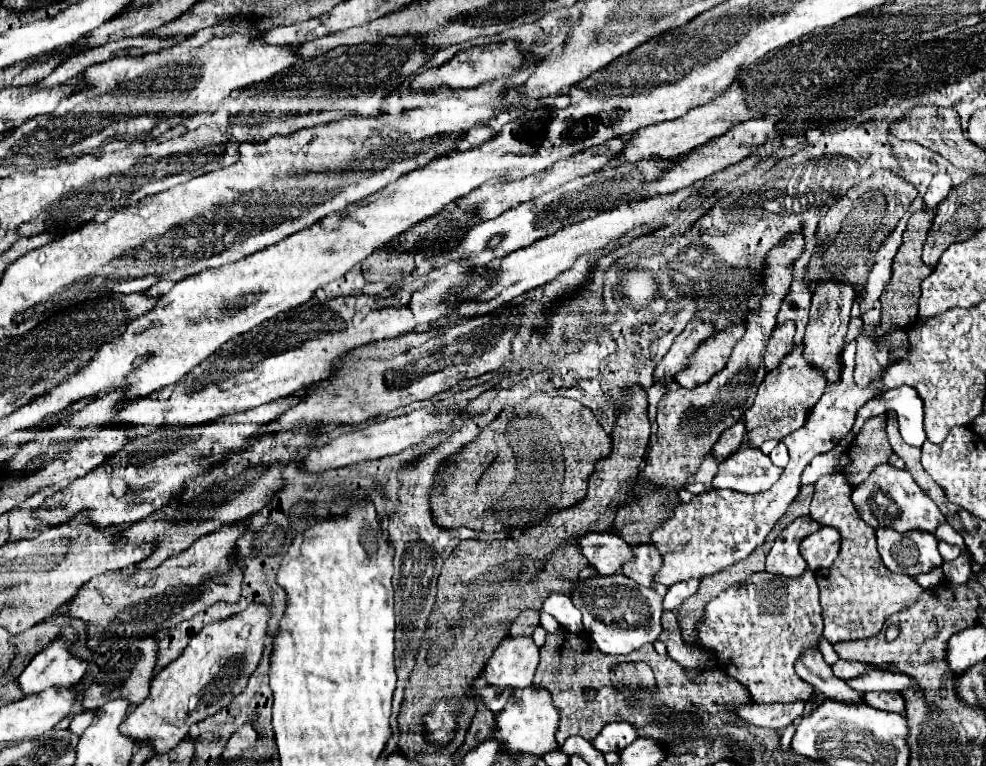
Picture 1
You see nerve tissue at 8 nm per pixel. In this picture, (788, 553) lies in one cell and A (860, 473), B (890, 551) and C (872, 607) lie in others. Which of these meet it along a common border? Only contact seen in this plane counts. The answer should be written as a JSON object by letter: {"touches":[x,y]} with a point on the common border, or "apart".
{"A":"apart","B":"apart","C":{"touches":[815,520]}}

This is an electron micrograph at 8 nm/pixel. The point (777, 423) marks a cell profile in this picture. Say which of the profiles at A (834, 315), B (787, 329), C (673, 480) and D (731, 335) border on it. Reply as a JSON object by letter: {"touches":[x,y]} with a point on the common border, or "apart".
{"A":{"touches":[813,365]},"B":{"touches":[781,359]},"C":{"touches":[755,394]},"D":"apart"}

